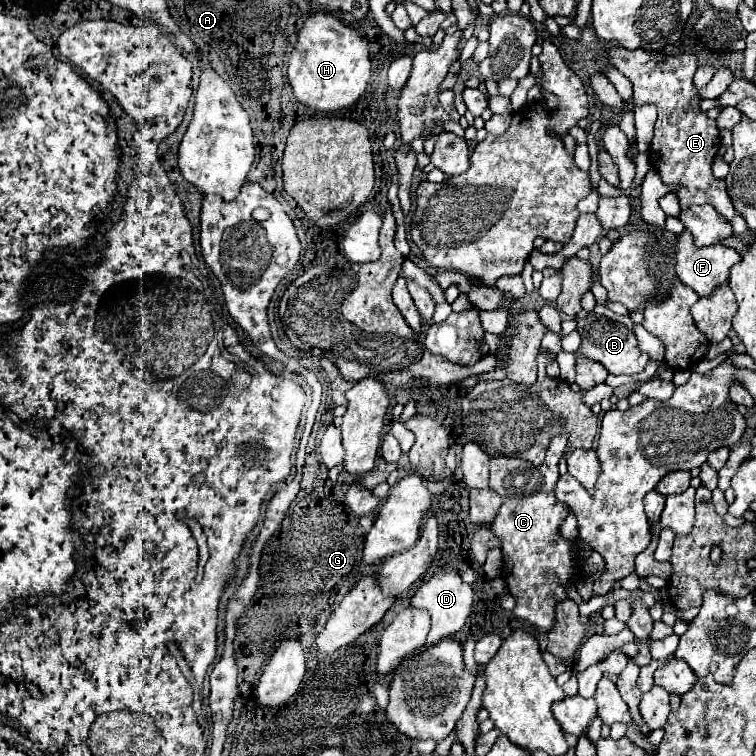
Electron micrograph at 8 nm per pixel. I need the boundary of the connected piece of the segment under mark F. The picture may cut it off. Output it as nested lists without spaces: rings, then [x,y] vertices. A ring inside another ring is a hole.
[[[684,231],[676,243],[676,275],[680,281],[688,287],[692,287],[700,297],[710,297],[714,289],[728,283],[730,267],[740,261],[740,253],[732,247],[724,245],[708,245],[708,247],[696,247],[694,237],[690,231]]]

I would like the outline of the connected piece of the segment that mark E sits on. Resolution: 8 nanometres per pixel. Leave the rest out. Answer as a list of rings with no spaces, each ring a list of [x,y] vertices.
[[[590,23],[582,27],[580,41],[584,45],[604,45],[610,63],[616,65],[618,71],[632,81],[634,85],[632,109],[648,103],[656,105],[658,119],[654,127],[652,149],[648,155],[652,167],[658,171],[662,181],[666,185],[678,185],[676,195],[680,199],[680,209],[708,203],[722,217],[730,221],[734,217],[734,209],[726,193],[726,185],[722,179],[716,179],[710,169],[720,149],[720,131],[716,127],[716,121],[706,117],[706,113],[700,109],[702,103],[700,89],[696,89],[692,83],[692,77],[698,69],[698,55],[692,51],[684,51],[678,55],[666,55],[664,51],[644,51],[644,49],[630,51],[612,41],[598,39]]]

